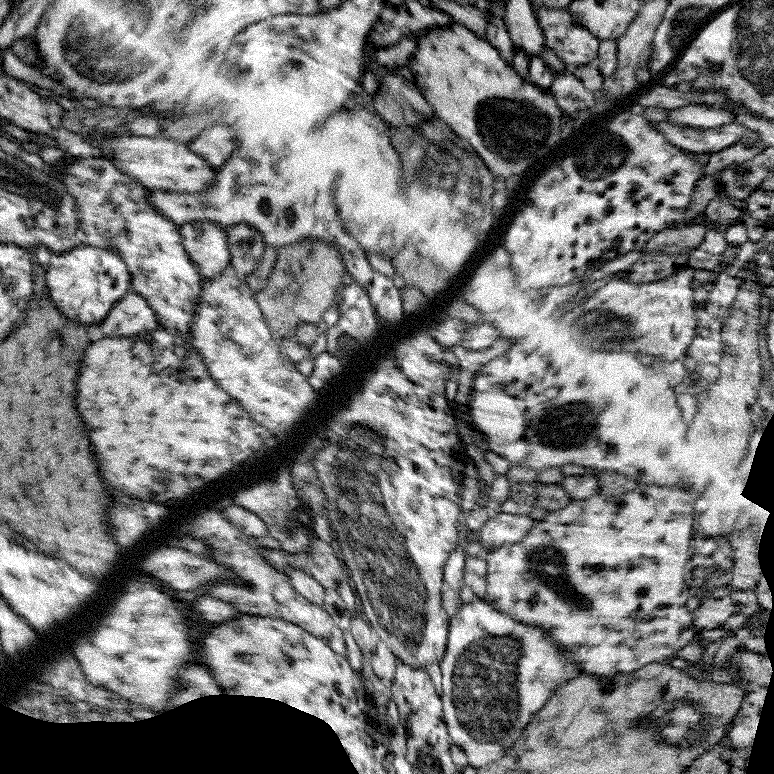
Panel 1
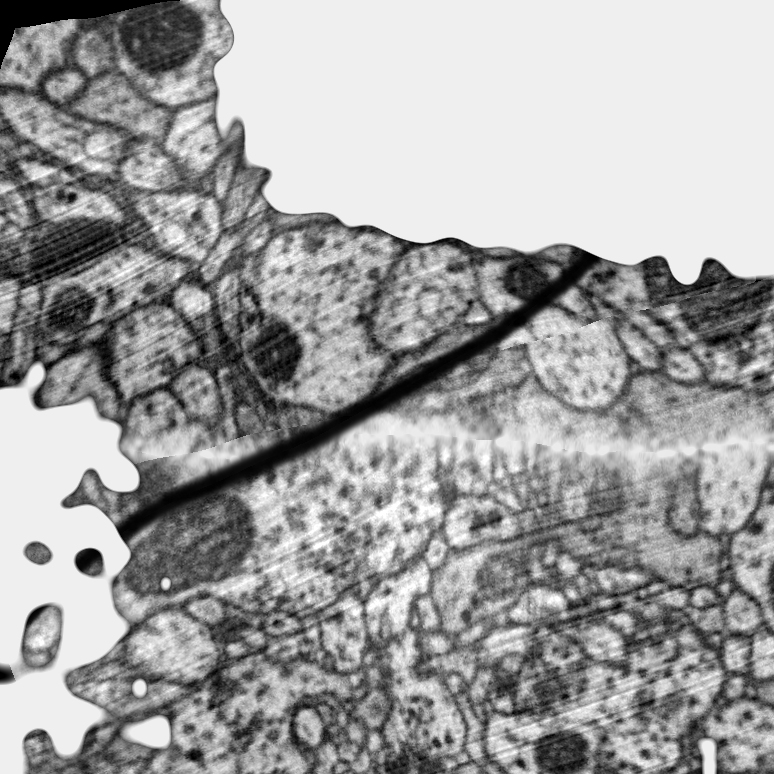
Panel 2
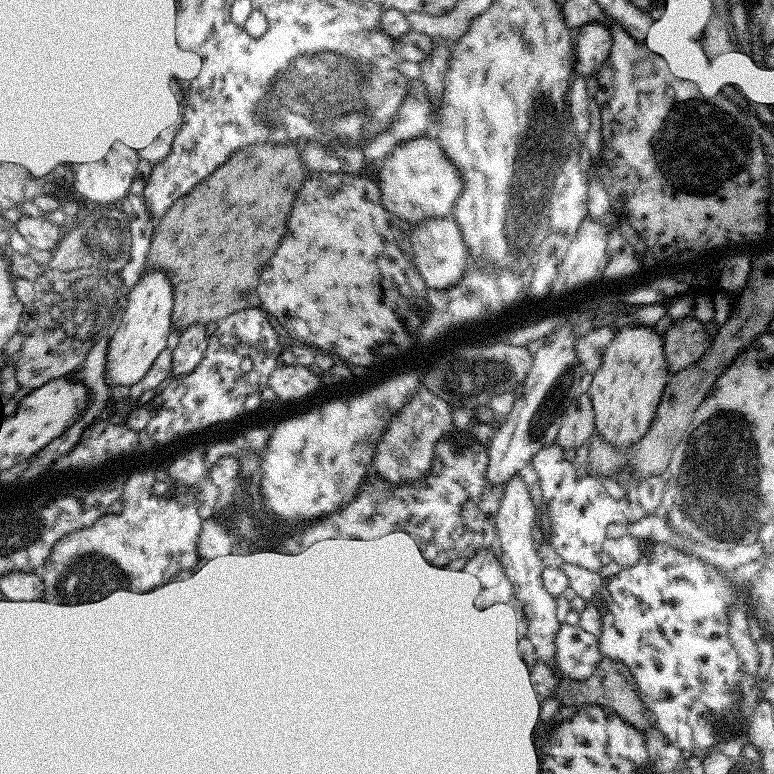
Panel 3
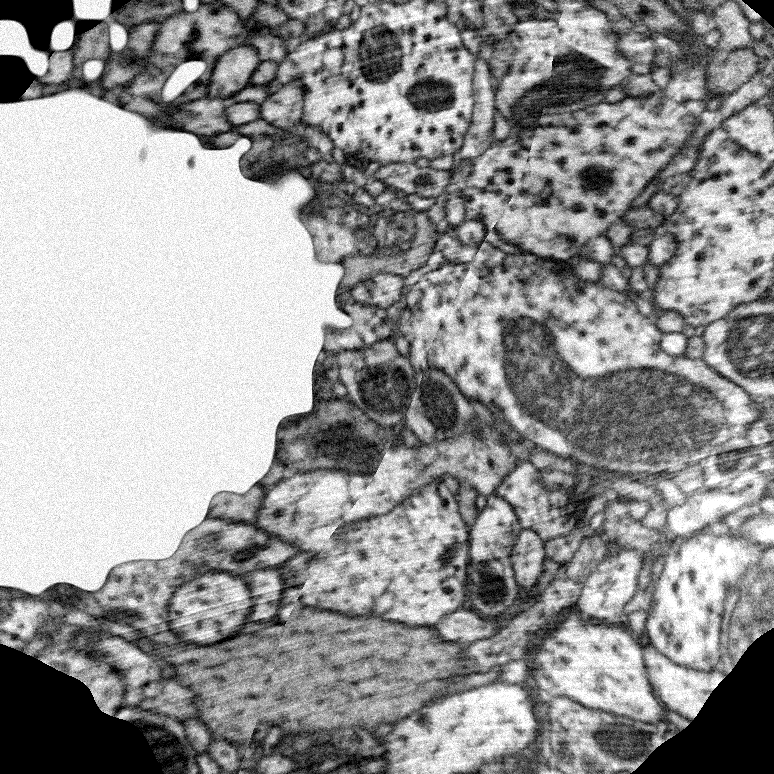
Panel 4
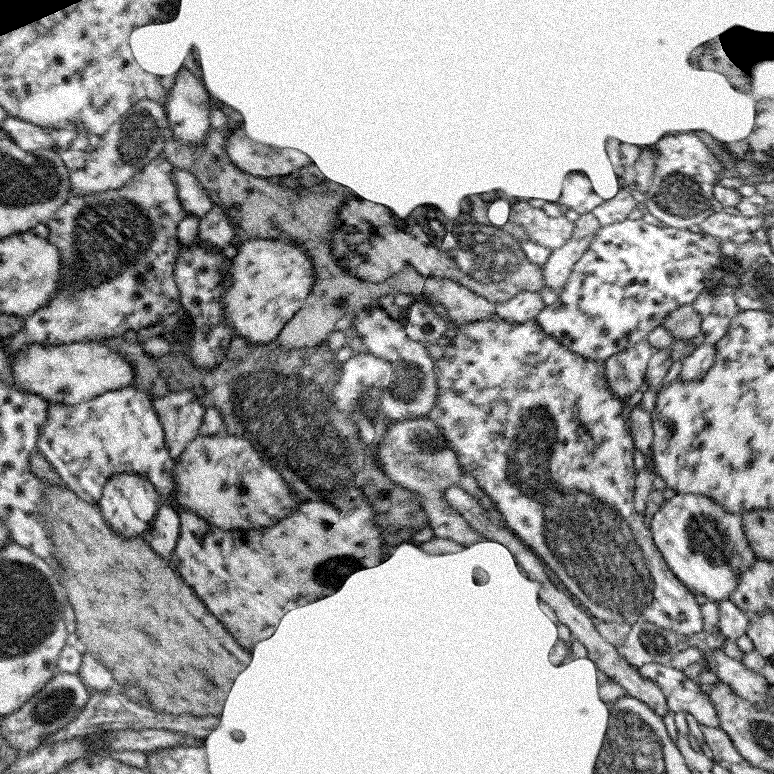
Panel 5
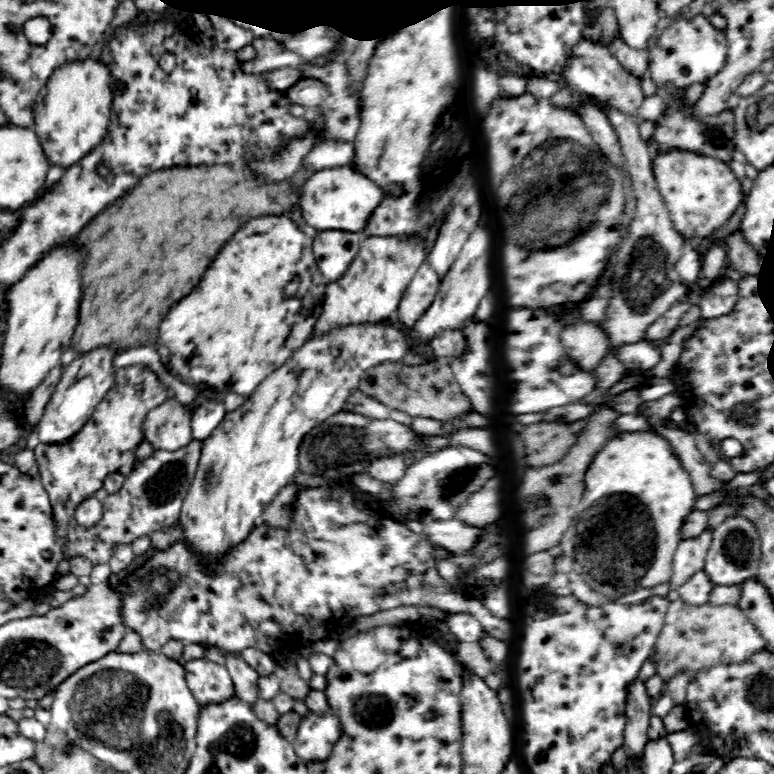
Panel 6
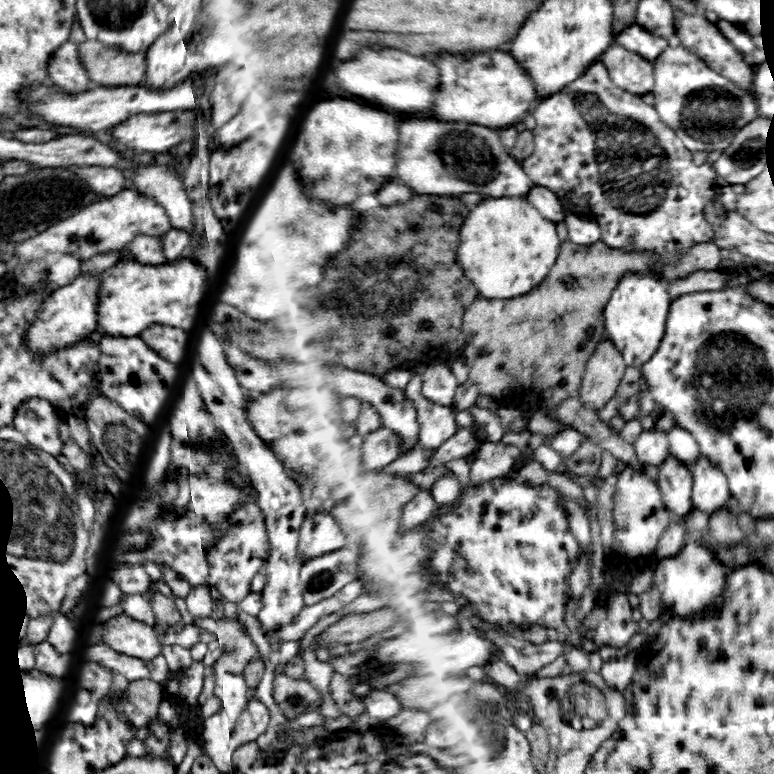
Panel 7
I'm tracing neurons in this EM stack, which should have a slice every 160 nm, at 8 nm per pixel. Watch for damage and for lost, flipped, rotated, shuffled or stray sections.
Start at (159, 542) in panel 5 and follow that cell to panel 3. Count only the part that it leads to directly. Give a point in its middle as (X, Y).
(441, 252)

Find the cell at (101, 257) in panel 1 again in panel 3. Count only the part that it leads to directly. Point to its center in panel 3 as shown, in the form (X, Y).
(422, 180)

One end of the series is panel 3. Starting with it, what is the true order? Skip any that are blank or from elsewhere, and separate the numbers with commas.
3, 6, 1, 4, 5, 2, 7

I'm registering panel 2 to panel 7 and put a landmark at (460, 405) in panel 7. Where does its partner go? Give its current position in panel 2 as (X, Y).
(530, 498)

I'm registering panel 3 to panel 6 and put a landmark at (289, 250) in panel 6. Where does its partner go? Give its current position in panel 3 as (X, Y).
(376, 229)

